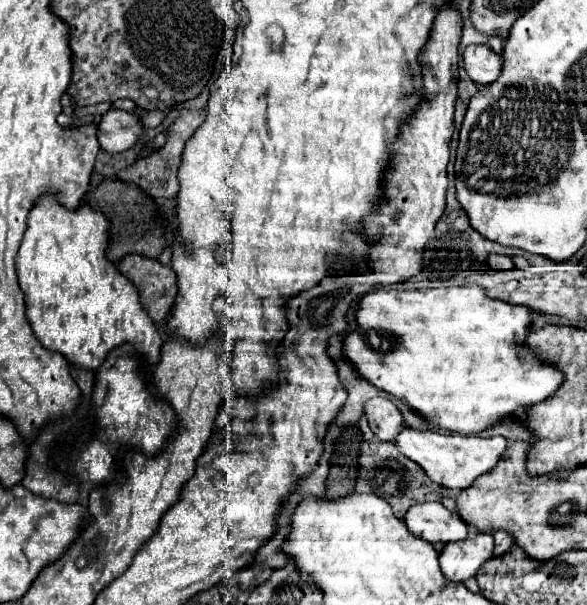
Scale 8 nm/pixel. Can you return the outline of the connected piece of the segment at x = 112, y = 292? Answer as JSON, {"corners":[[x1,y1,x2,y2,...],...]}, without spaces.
{"corners":[[52,195,40,197,32,215,28,217,28,229,20,251,16,255,16,275,20,289,26,297,26,317,32,325,38,341,66,357,66,361,84,371,96,371,106,355,124,343,132,343,136,353,144,357,146,367,152,367,160,361,160,347,164,343,154,321,140,309,136,297,136,287,118,273,112,261,106,259,108,247,108,221,100,217,94,209,88,209,86,203,76,211,64,209]]}

